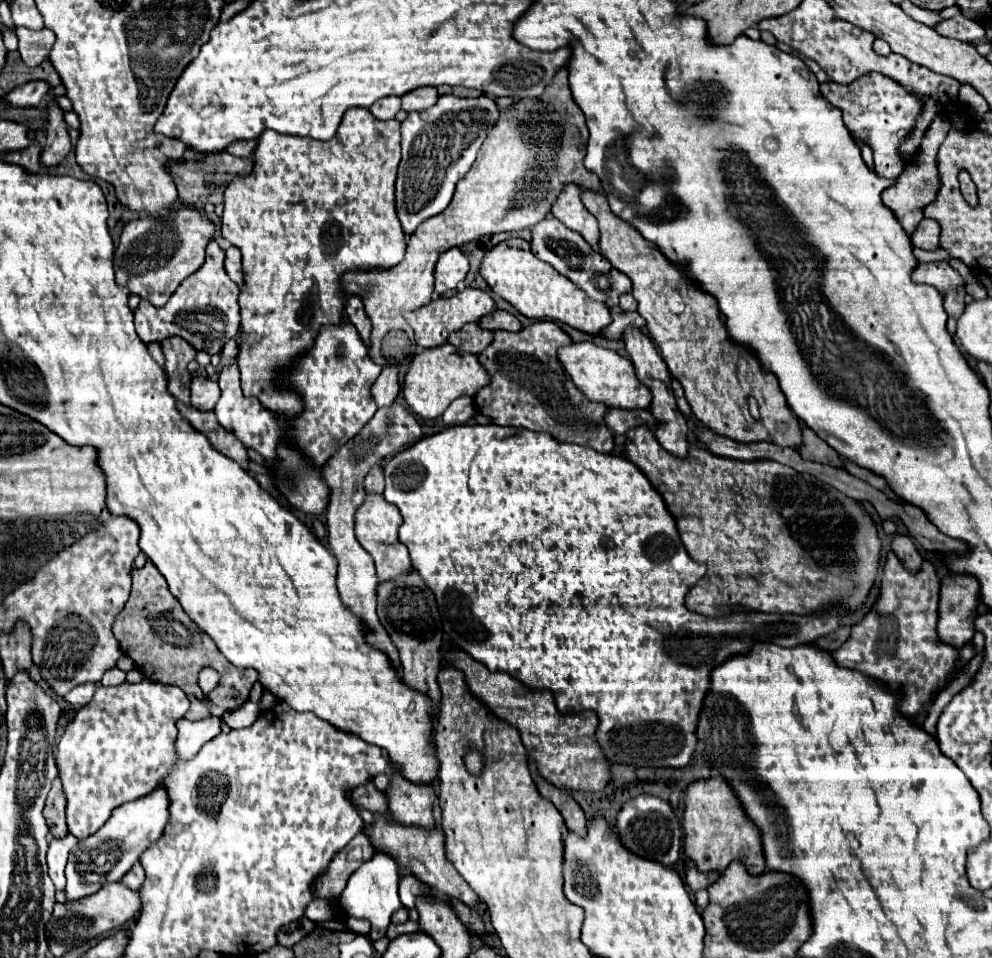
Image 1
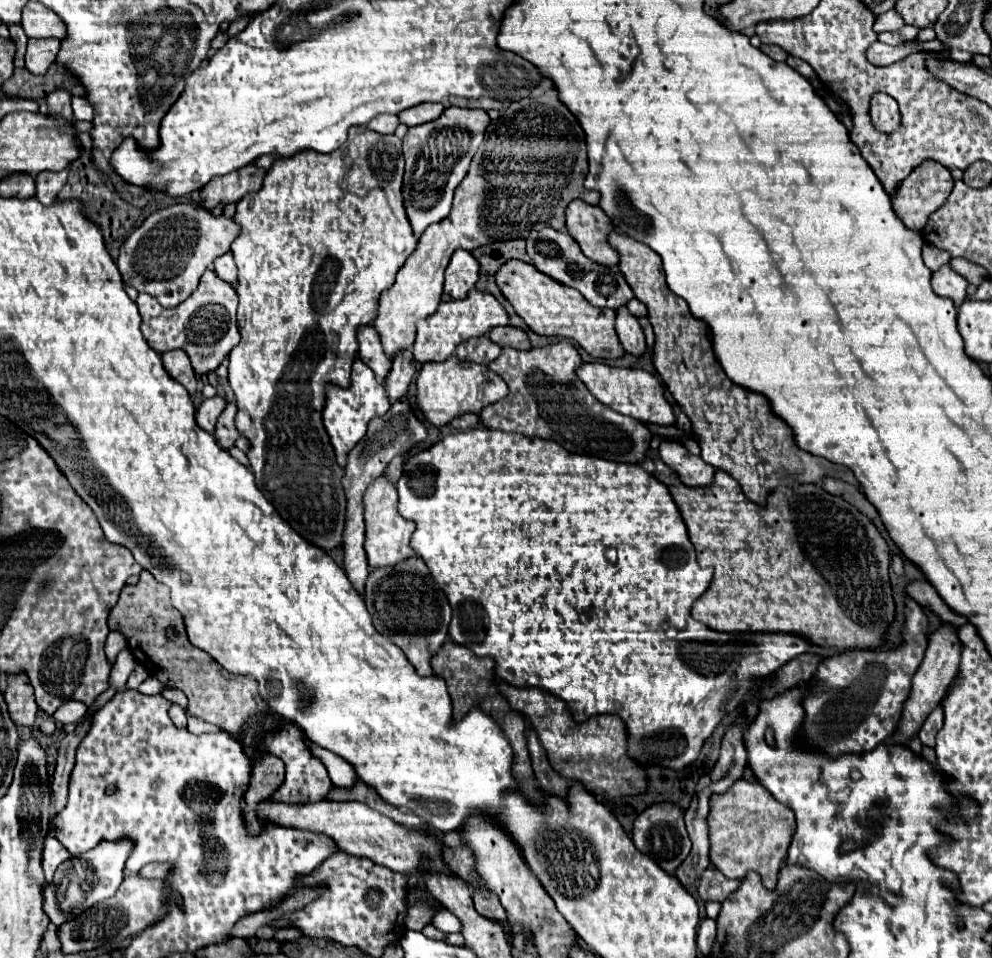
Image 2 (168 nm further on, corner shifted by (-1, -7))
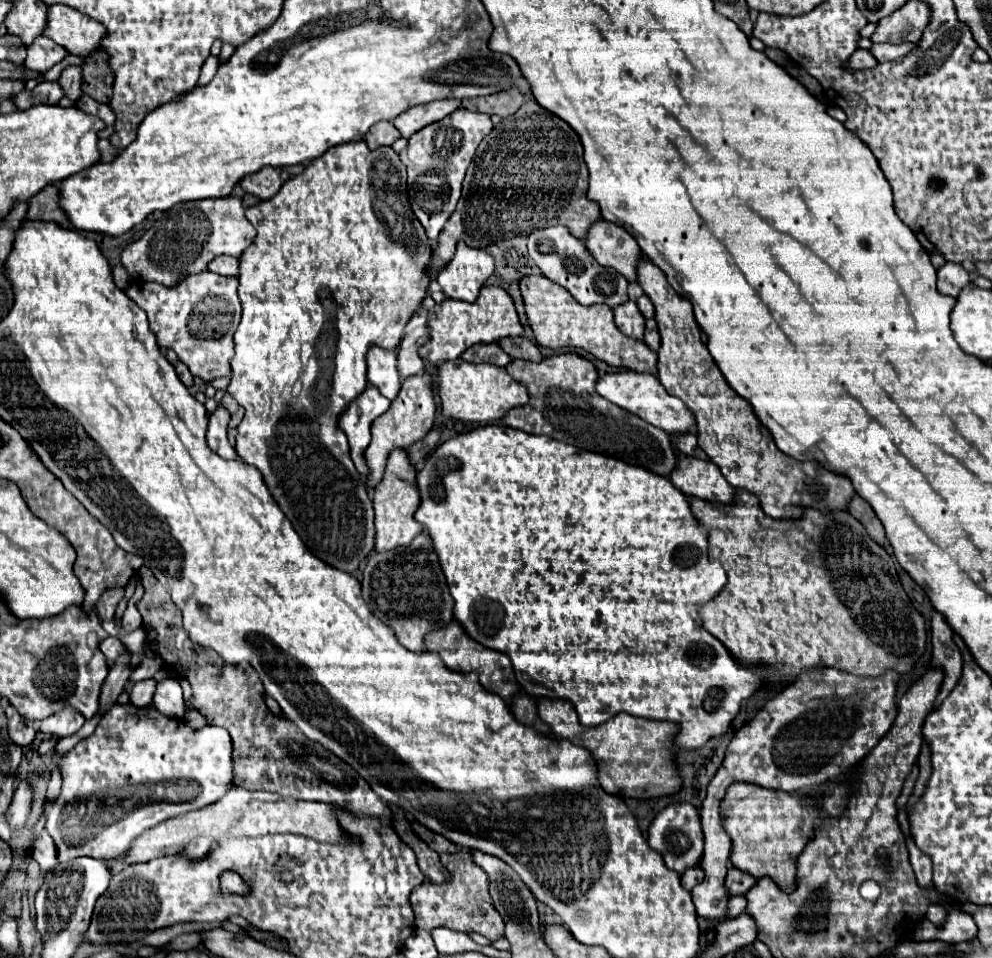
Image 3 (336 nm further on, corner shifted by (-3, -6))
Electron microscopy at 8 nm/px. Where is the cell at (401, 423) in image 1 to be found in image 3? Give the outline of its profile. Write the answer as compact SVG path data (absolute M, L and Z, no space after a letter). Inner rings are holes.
M424 373L424 375L404 379L402 389L400 389L398 397L392 401L390 409L372 423L372 443L368 445L368 449L364 453L368 467L372 471L368 475L370 487L376 487L380 483L390 451L398 449L398 447L408 449L412 443L424 439L426 433L434 425L434 415L436 415L436 401L434 401L434 393L432 393L432 377L428 373Z

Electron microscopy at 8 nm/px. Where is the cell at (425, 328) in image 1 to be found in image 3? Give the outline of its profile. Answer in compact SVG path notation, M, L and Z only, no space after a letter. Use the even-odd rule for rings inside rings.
M496 285L482 287L474 303L446 299L440 305L434 305L430 309L428 329L432 339L420 347L420 357L434 365L440 365L442 361L448 361L448 359L458 359L468 347L476 343L498 343L502 337L518 337L524 333L524 327L518 319L512 297L502 287L496 287Z

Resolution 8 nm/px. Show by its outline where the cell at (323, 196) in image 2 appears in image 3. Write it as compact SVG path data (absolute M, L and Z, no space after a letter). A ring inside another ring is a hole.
M364 141L344 143L344 145L336 145L328 149L328 153L313 160L301 174L286 181L276 197L262 201L256 207L250 207L246 211L246 219L254 225L258 235L254 243L240 257L238 291L240 291L240 301L242 301L242 321L234 333L236 353L232 357L232 381L228 389L217 390L214 399L220 404L223 395L228 392L244 407L246 413L244 413L242 423L238 425L236 453L244 463L258 467L268 491L272 493L272 497L276 499L284 515L290 519L290 523L294 525L304 545L324 563L340 571L354 573L358 571L360 563L374 551L374 533L376 533L374 531L374 509L372 509L372 499L366 487L366 479L356 471L350 459L348 439L342 433L342 429L338 429L338 419L348 409L348 405L356 397L360 397L360 393L368 387L368 379L366 379L368 347L378 345L382 349L396 351L400 345L400 337L404 337L406 323L418 313L422 301L426 299L428 285L430 285L428 267L430 267L432 247L430 247L424 227L420 225L420 221L410 209L408 191L406 191L406 169L398 153L394 153L392 147L378 147L376 151L370 151Z

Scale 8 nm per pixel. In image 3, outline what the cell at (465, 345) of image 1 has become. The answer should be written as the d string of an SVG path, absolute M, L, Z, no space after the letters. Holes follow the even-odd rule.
M488 343L488 345L474 345L472 349L468 349L462 359L470 361L470 363L492 363L498 367L506 367L512 359L500 349L498 343Z

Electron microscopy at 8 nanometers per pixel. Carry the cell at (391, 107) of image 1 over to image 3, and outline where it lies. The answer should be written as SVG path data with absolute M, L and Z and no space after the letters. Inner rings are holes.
M380 121L376 123L368 133L366 133L366 145L370 149L376 149L376 147L390 147L396 139L400 139L400 133L398 129L388 123L388 121Z

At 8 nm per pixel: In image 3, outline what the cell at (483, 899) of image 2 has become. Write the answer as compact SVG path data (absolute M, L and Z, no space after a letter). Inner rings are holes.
M460 851L454 855L442 853L440 863L448 869L450 877L444 885L436 883L422 883L412 891L410 903L416 915L416 927L424 931L432 931L436 927L448 927L454 931L470 933L472 929L480 929L480 935L484 935L490 941L496 941L504 937L504 921L500 913L494 909L490 893L488 893L488 877L486 873L472 863L472 857L468 851Z

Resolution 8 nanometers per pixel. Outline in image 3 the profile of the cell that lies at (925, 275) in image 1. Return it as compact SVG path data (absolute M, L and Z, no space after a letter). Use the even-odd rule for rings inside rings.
M944 263L938 269L938 291L942 295L956 297L956 293L960 293L968 281L970 275L960 263Z

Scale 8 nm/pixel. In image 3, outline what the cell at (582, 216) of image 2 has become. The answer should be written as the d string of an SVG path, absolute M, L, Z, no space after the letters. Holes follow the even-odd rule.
M600 219L590 227L584 245L602 267L612 267L628 281L636 281L642 251L624 229Z

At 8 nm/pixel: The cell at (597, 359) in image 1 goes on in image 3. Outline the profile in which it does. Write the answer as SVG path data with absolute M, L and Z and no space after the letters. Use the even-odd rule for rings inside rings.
M622 371L622 373L604 373L598 383L596 383L596 391L612 401L614 405L626 409L632 415L638 415L640 419L644 419L646 423L664 429L668 435L682 435L682 433L690 433L694 431L696 419L694 415L686 409L686 403L668 395L666 389L660 385L660 381L650 375L650 373L634 373L634 371Z

